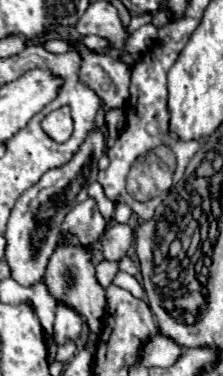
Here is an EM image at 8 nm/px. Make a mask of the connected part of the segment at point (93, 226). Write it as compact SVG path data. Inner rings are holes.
M92 198L84 200L74 210L70 210L62 222L62 232L76 234L80 244L84 246L92 246L104 234L104 228L106 220L98 212L96 202Z

